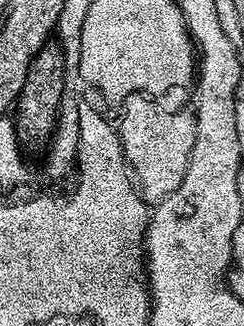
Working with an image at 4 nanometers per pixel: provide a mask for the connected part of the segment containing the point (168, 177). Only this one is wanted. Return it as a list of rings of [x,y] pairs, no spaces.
[[[174,88],[168,100],[148,98],[144,94],[130,96],[124,112],[116,112],[116,129],[122,137],[122,151],[136,179],[137,189],[147,203],[163,202],[184,180],[196,140],[198,115],[192,105],[192,95],[184,88]]]

